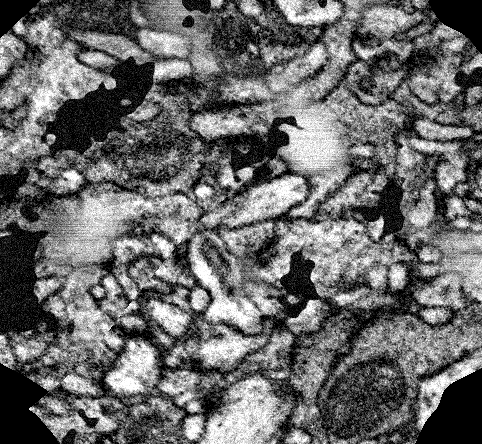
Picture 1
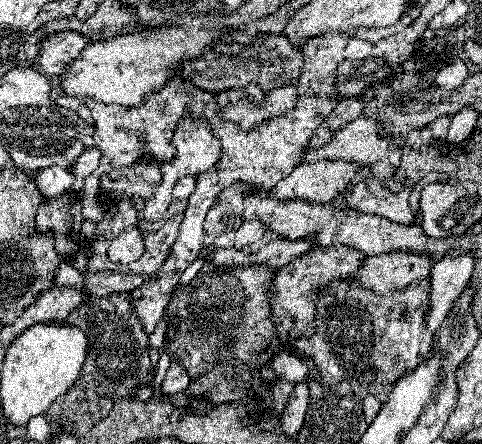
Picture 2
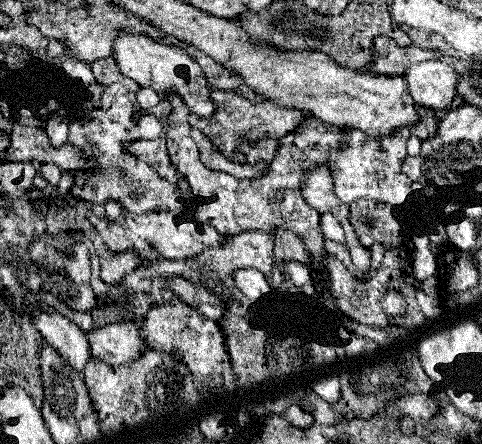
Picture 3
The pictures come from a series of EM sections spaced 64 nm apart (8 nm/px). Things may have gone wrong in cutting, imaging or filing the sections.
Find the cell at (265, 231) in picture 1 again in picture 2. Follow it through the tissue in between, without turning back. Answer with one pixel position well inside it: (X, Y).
(236, 194)

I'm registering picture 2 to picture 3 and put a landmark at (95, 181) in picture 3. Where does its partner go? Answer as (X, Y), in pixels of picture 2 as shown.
(411, 133)

